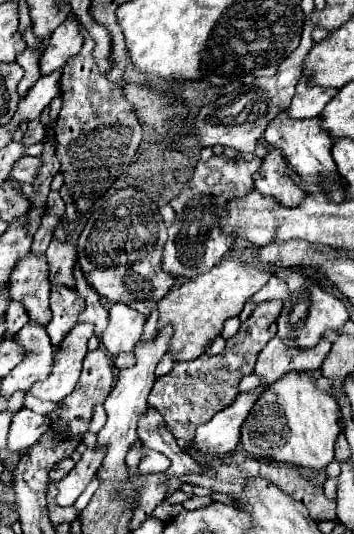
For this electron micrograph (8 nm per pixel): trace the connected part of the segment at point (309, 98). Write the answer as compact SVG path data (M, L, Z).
M305 76L295 86L295 96L289 106L289 114L293 118L313 118L323 112L327 102L337 94L335 88L321 88L321 86L311 86Z

